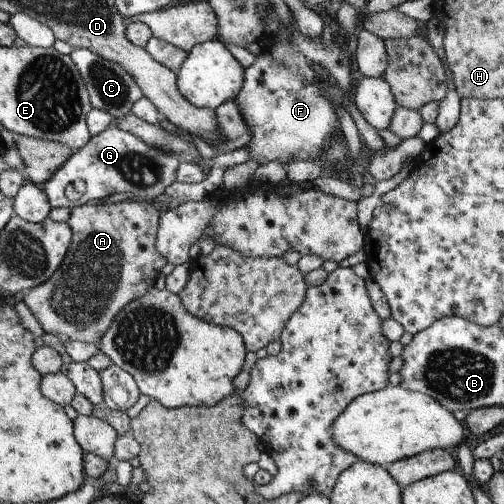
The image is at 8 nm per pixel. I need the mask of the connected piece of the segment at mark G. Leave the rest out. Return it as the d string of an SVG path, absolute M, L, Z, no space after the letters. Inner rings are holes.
M111 124L99 134L91 136L85 146L73 150L73 154L53 171L53 176L41 187L51 209L61 206L72 209L111 194L126 192L133 196L132 200L151 203L177 180L178 164L173 156L146 146L132 134Z

